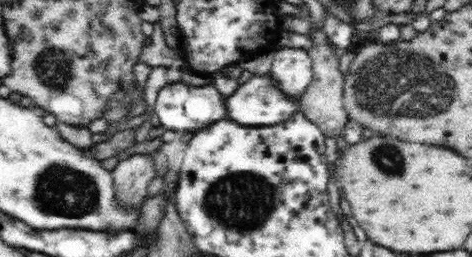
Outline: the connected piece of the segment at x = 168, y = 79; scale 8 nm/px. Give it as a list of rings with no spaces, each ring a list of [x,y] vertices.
[[[151,67],[146,84],[143,87],[144,101],[146,102],[145,113],[149,116],[151,126],[161,126],[155,110],[155,104],[159,91],[169,84],[179,83],[183,72],[171,70],[167,67]]]

